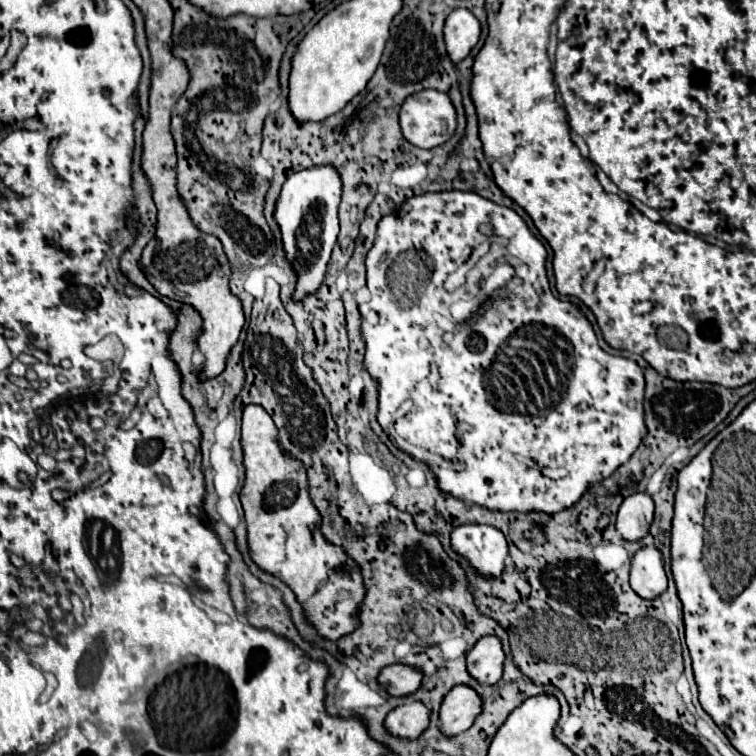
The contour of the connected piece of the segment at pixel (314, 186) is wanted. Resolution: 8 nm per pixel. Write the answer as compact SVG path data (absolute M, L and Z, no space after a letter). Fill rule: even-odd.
M332 166L308 168L292 174L278 196L274 208L274 220L282 234L284 256L294 268L298 280L292 292L294 302L302 302L306 296L316 294L324 282L326 264L338 236L338 204L340 204L342 182Z

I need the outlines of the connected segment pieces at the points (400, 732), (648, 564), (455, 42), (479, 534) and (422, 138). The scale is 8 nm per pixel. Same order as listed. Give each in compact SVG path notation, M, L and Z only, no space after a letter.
M410 700L404 706L394 708L386 716L384 726L386 732L396 738L414 740L428 728L428 722L430 722L430 710L422 702Z
M640 548L634 554L630 568L630 586L644 600L654 600L666 590L668 578L662 566L662 556L656 548Z
M456 8L448 14L444 24L444 42L450 60L458 64L464 60L480 38L480 22L466 8Z
M462 524L454 528L450 548L464 556L482 578L498 578L508 556L504 534L486 524Z
M420 90L418 94L412 94L406 98L406 102L400 108L398 114L402 136L418 148L436 148L444 144L456 130L456 110L450 102L450 98L444 92L438 90Z

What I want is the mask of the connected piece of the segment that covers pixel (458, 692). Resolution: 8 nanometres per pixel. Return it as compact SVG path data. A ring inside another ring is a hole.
M456 686L442 700L438 728L444 736L456 736L472 726L480 710L482 710L480 696L468 686Z

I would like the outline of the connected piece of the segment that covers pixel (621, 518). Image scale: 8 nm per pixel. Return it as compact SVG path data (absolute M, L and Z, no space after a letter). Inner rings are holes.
M632 494L628 496L620 510L618 510L618 520L616 520L616 530L620 536L628 542L638 542L642 540L652 524L654 518L654 502L648 494Z

